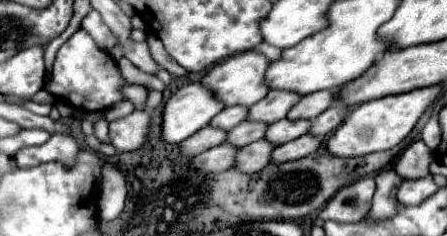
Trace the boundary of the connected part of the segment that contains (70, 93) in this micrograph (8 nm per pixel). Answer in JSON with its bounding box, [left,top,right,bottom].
[49,29,127,111]

